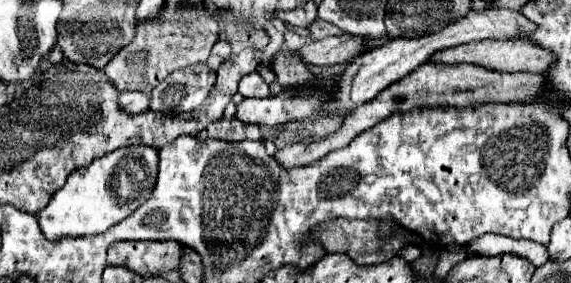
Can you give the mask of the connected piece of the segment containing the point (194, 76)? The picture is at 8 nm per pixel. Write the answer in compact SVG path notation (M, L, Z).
M193 64L189 68L175 70L153 92L149 110L159 114L183 114L193 112L209 96L215 74L207 64Z

